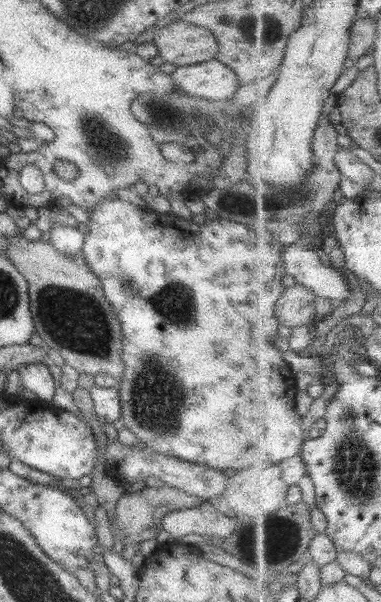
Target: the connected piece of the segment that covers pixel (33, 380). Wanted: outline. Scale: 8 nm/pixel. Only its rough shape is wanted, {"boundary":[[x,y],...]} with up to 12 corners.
{"boundary":[[47,362],[23,364],[20,387],[38,400],[55,398],[56,382]]}

